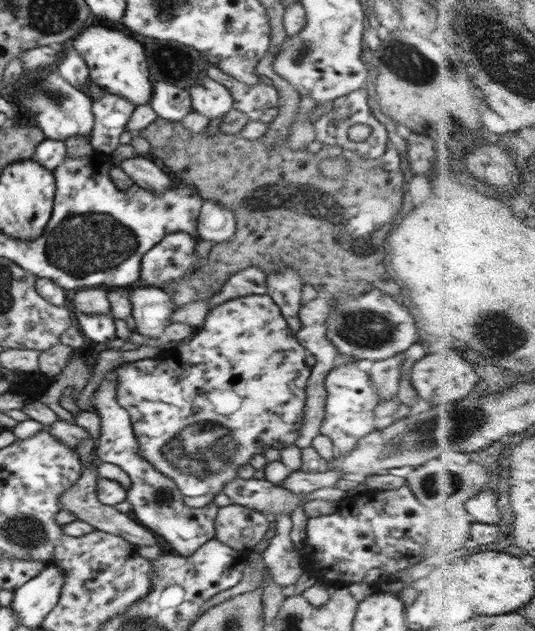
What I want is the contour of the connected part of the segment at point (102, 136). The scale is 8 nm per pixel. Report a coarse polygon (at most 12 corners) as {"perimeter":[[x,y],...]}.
{"perimeter":[[111,93],[92,102],[92,148],[113,153],[135,103]]}

